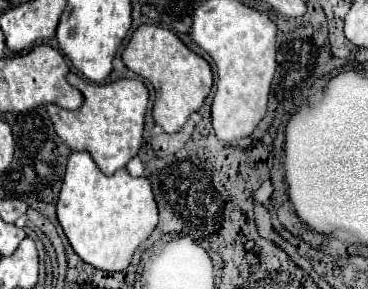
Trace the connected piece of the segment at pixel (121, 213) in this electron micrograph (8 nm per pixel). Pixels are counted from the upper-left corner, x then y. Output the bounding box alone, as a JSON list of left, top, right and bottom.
[57,151,159,271]

